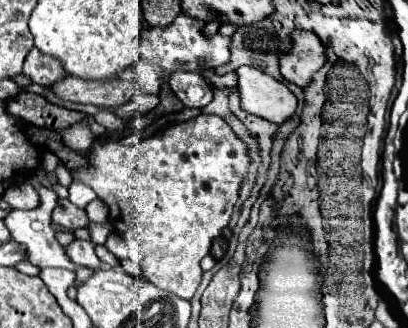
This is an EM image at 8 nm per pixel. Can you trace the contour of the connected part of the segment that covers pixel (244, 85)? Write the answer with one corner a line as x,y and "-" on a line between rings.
248,65
238,67
234,73
238,77
240,105
244,111
276,125
284,123
294,113
296,97
284,83

